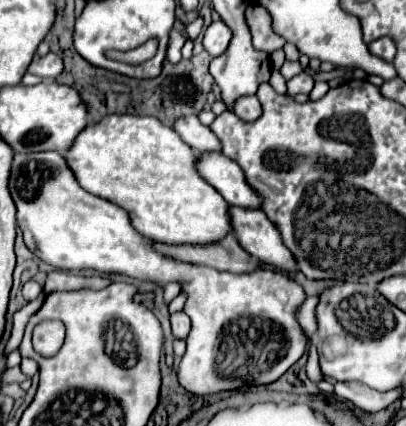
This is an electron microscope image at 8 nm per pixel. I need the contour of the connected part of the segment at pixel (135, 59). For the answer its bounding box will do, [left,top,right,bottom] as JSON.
[106,39,157,65]

